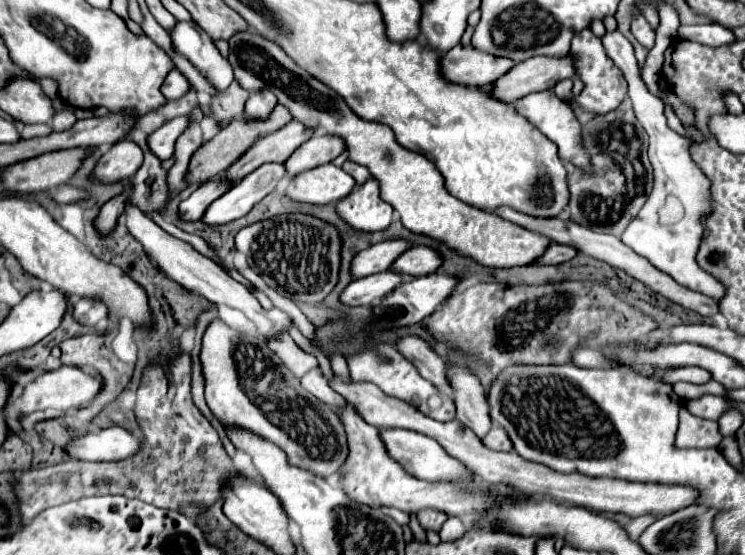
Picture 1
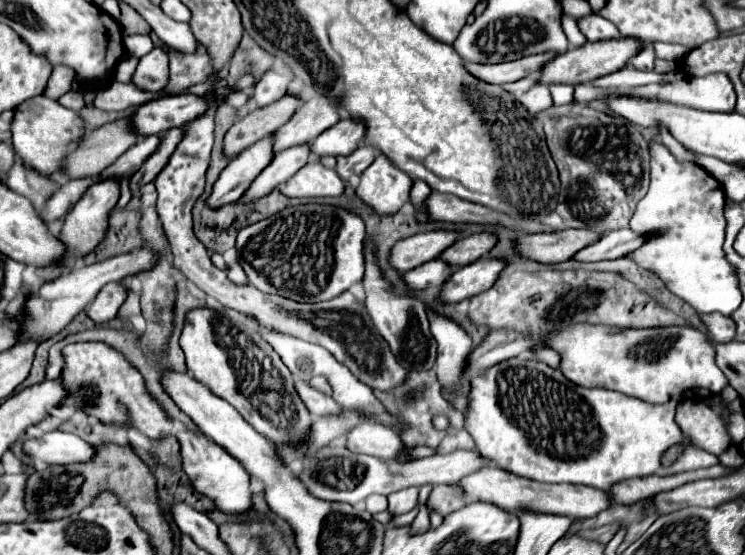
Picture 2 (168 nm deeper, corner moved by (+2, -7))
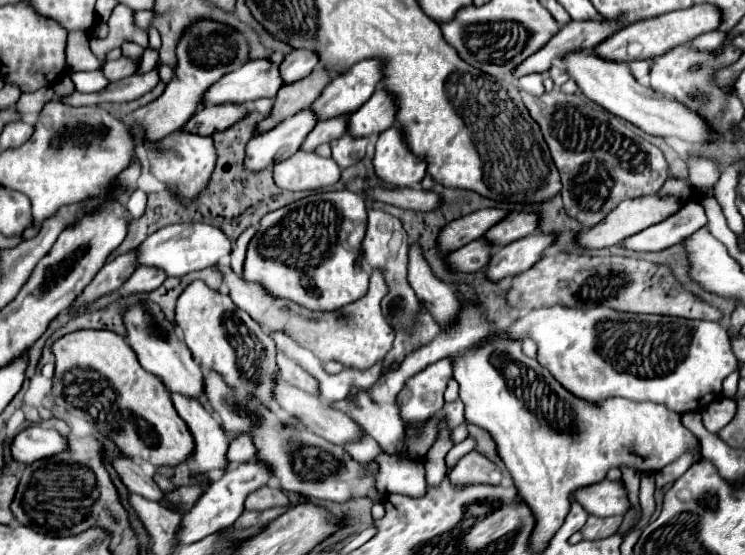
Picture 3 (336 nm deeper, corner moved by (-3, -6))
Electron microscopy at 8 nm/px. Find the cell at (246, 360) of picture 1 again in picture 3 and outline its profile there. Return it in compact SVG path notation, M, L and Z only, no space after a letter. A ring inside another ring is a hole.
M192 281L176 303L176 323L184 331L184 341L202 367L218 371L230 387L242 387L250 395L258 395L262 403L270 405L270 379L274 377L276 345L260 325L246 313L240 311L228 295L210 289L204 281Z

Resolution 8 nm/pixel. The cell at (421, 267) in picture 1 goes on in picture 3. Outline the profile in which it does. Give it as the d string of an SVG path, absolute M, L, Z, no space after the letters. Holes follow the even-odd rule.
M514 211L506 219L502 219L498 225L494 225L486 233L486 239L494 247L506 245L510 241L522 239L522 237L534 233L538 229L538 223L540 223L540 215L538 213L532 213L532 211Z

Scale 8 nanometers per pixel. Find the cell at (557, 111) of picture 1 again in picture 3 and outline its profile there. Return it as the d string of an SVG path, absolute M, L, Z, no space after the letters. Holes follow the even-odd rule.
M528 73L528 75L522 75L522 77L518 79L520 87L522 87L524 91L532 93L532 95L542 95L542 93L544 93L542 81L544 81L544 77L542 77L540 73Z

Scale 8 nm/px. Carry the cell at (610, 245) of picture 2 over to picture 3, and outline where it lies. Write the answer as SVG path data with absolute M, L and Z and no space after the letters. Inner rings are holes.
M686 201L676 215L670 215L666 221L632 235L622 245L632 251L662 251L682 243L686 237L690 237L704 225L706 225L704 207L698 201L690 203Z

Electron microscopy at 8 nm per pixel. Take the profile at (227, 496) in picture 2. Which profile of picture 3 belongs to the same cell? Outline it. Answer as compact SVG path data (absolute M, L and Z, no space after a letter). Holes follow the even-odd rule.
M178 393L172 395L172 403L178 415L186 421L196 443L194 455L190 457L190 469L198 475L208 475L210 471L226 471L226 449L230 439L226 439L226 433L222 431L218 419L194 397Z

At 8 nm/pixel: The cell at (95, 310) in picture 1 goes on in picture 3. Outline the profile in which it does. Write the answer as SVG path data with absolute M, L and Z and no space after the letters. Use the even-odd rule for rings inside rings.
M140 267L140 269L124 283L124 289L128 293L150 293L150 291L158 289L164 283L164 279L168 277L158 267Z

